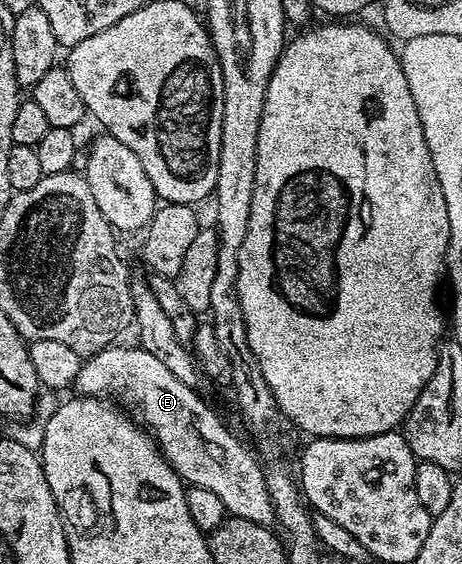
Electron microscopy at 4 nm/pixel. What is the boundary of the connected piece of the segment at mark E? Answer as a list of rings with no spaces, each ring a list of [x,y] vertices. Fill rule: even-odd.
[[[122,345],[109,346],[108,349],[101,350],[100,353],[85,359],[79,368],[79,375],[74,380],[73,389],[79,395],[88,398],[102,398],[110,396],[106,394],[112,393],[113,390],[127,390],[134,397],[135,404],[138,405],[139,415],[137,414],[137,417],[140,419],[141,425],[154,439],[158,450],[166,457],[167,464],[174,467],[183,483],[208,488],[210,491],[216,492],[216,496],[220,496],[220,500],[224,500],[227,515],[252,520],[261,526],[270,526],[275,521],[274,505],[272,496],[268,496],[268,484],[263,463],[258,463],[242,447],[241,440],[218,419],[217,412],[201,398],[203,395],[199,391],[188,388],[188,384],[176,380],[176,376],[172,376],[172,372],[168,372],[168,368],[164,368],[164,364],[160,364],[160,360],[156,360],[156,356],[152,356],[152,352],[143,350],[137,345],[134,345],[135,347]]]

